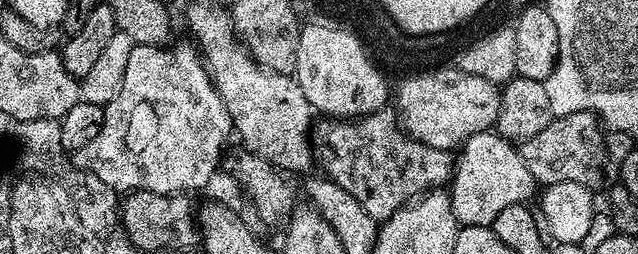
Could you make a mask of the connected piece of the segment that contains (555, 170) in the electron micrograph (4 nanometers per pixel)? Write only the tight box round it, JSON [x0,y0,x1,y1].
[519,111,619,193]

